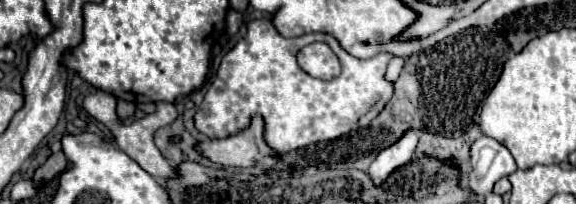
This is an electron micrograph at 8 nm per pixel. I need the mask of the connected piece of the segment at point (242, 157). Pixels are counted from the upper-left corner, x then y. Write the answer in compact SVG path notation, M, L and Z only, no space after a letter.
M253 115L249 127L245 127L237 135L229 135L223 139L207 139L197 143L197 151L225 167L249 167L261 157L275 155L273 149L263 141L263 117Z

